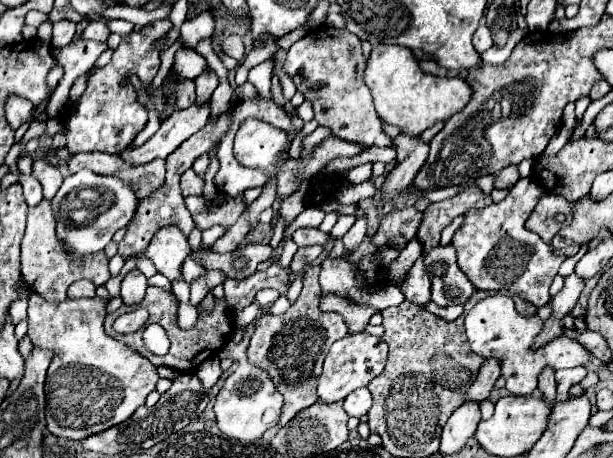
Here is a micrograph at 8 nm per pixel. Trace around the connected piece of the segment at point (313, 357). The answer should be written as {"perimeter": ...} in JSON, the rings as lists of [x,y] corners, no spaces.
{"perimeter":[[[311,264],[303,272],[303,290],[299,298],[291,304],[291,308],[281,316],[263,314],[255,322],[255,332],[251,336],[247,348],[249,364],[267,370],[271,382],[283,394],[285,404],[281,410],[281,418],[277,428],[283,428],[295,414],[309,408],[317,402],[317,380],[321,374],[323,360],[333,342],[347,336],[347,326],[337,312],[321,312],[319,310],[319,282],[317,282],[317,264]]]}

